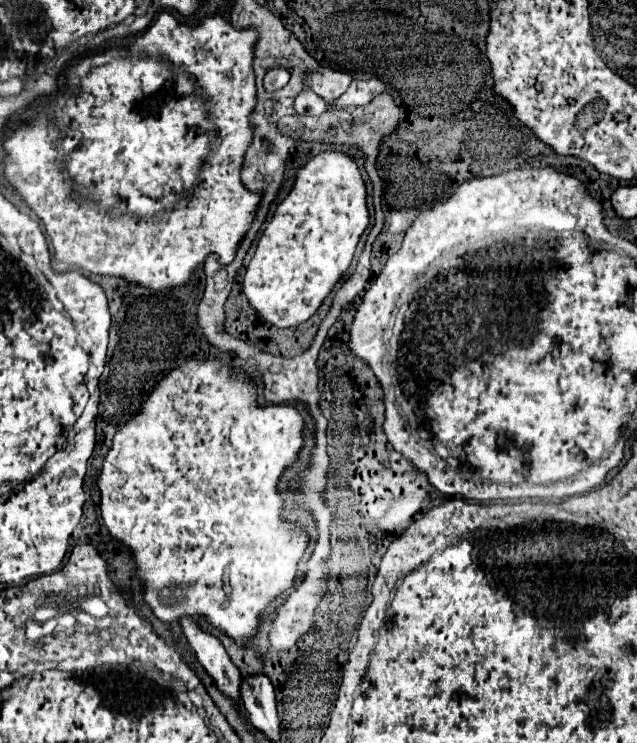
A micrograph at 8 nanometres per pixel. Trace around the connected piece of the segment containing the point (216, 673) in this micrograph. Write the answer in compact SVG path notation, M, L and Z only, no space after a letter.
M183 616L181 618L181 628L183 634L193 648L199 664L205 668L205 672L215 680L217 688L239 702L239 680L241 672L239 668L231 662L229 654L225 652L221 640L205 630L199 628L199 622L193 616Z

